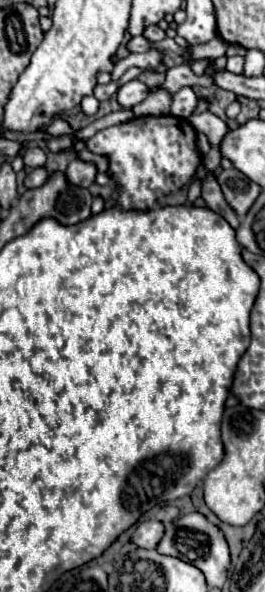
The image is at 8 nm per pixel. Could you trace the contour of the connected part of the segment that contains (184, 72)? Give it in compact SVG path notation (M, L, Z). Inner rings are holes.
M183 63L183 65L179 65L179 67L171 67L171 69L167 71L165 81L163 81L161 85L153 87L151 91L159 91L159 89L163 89L163 91L167 91L169 95L175 95L179 89L183 89L183 87L193 87L193 85L211 87L213 81L211 81L207 75L195 77L193 71L191 71L191 67L189 67L187 63Z

